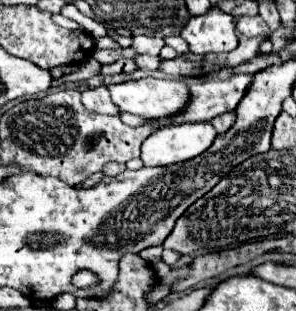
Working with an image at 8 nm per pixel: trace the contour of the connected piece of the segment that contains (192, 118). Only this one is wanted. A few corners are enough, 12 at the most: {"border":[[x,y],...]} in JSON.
{"border":[[250,74],[194,84],[192,100],[172,120],[208,122],[232,112],[244,98]]}

